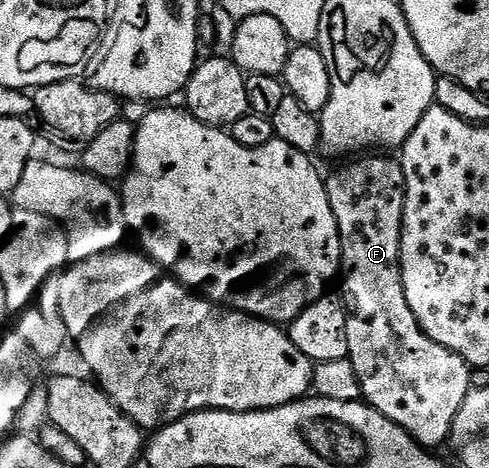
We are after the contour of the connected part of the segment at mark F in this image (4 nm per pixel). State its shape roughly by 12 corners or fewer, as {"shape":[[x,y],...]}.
{"shape":[[401,160],[325,178],[361,400],[423,449],[472,366],[408,307]]}

